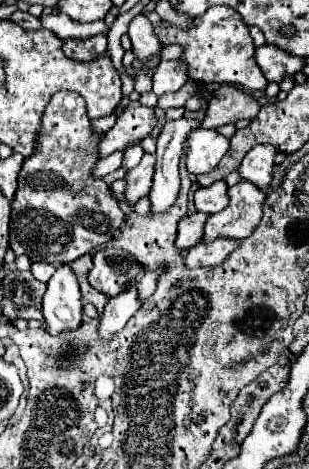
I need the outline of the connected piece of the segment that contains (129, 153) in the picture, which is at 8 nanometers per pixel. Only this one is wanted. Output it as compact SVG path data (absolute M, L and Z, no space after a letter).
M132 146L132 148L126 148L124 150L124 160L122 160L122 168L124 170L132 170L138 162L140 162L140 158L144 156L144 150L140 148L140 146Z

